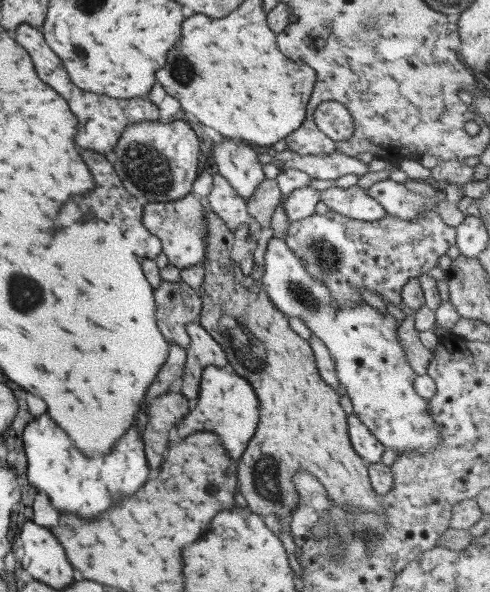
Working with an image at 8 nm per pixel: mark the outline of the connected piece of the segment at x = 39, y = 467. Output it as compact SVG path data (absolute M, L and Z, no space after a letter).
M42 414L26 425L23 445L29 483L38 491L44 491L56 510L70 510L82 518L98 516L114 502L132 496L146 482L150 472L136 424L132 424L132 428L116 442L116 448L112 448L106 460L102 456L88 458L48 414Z

